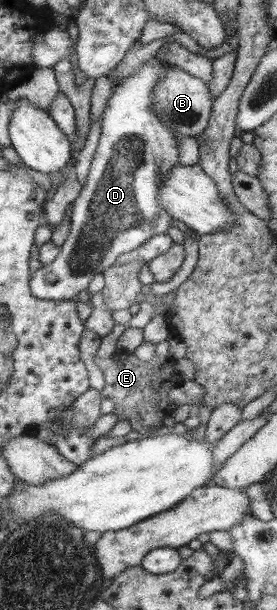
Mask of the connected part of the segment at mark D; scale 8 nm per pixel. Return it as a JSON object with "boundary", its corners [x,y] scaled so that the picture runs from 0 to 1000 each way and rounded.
{"boundary":[[[556,92],[498,118],[440,138],[408,144],[408,154],[368,185],[368,216],[325,270],[325,282],[296,305],[285,323],[264,331],[256,377],[242,393],[217,405],[220,416],[181,434],[123,446],[116,457],[119,485],[162,493],[278,493],[285,480],[314,475],[314,467],[350,448],[379,448],[419,433],[422,423],[466,411],[495,410],[556,385],[596,384],[621,369],[625,356],[592,344],[574,331],[578,300],[617,284],[625,272],[650,267],[646,226],[549,182],[549,143],[592,128],[614,100]]]}

